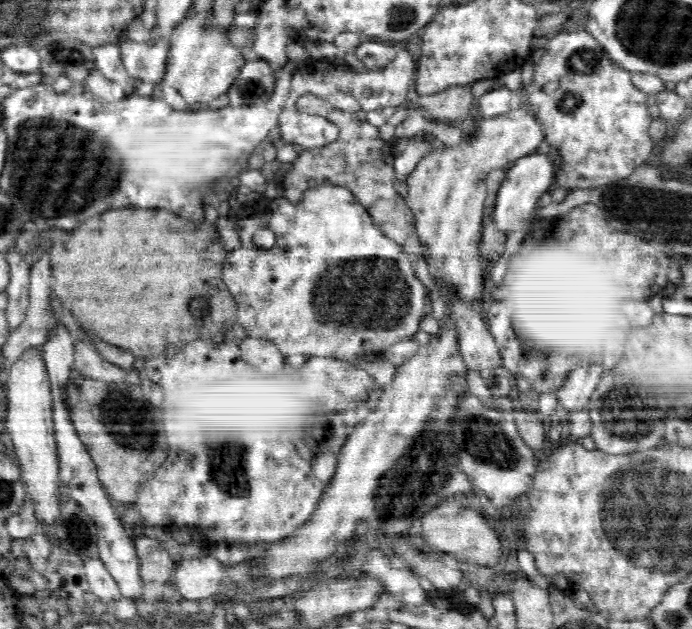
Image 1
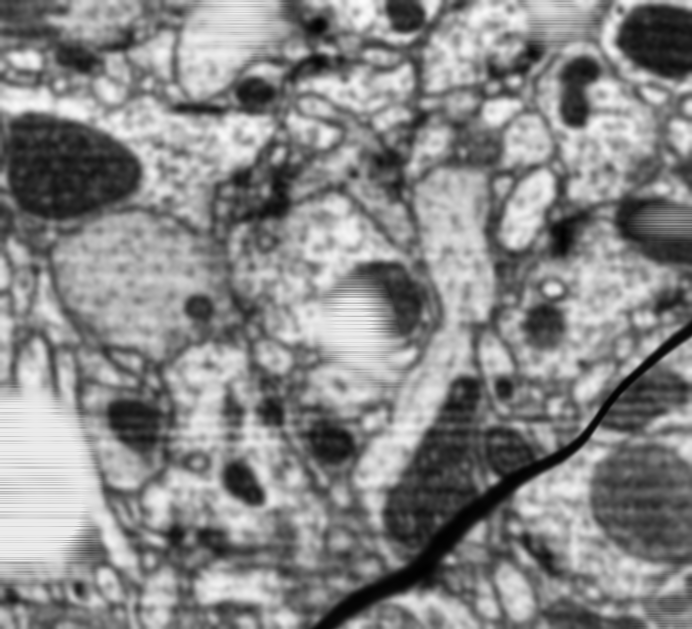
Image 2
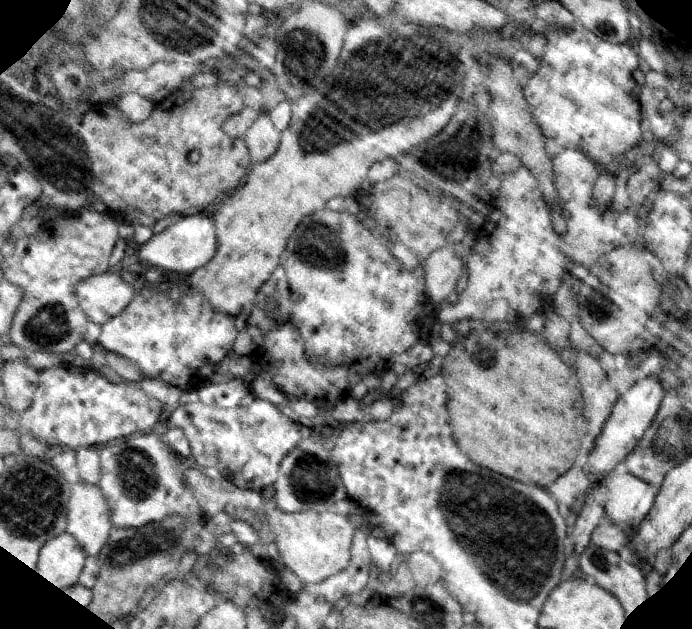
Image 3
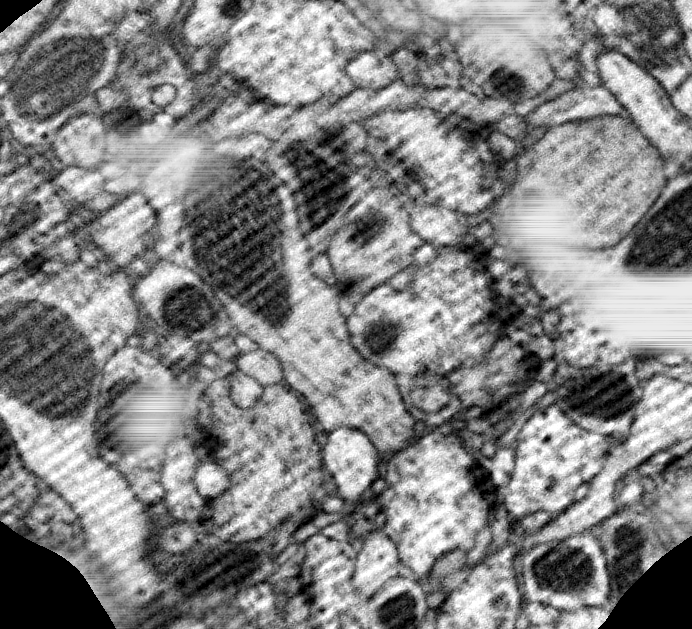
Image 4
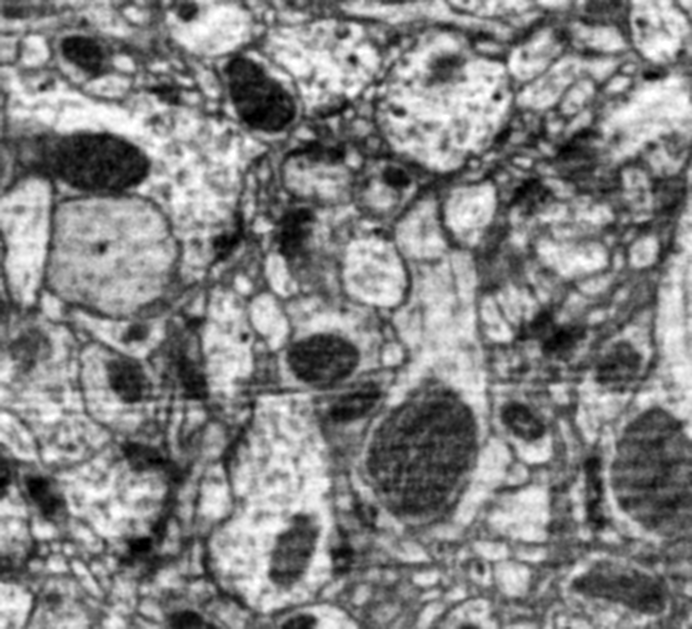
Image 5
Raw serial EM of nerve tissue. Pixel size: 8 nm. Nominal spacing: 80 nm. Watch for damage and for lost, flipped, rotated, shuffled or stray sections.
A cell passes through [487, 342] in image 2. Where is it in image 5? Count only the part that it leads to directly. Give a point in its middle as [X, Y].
[493, 325]

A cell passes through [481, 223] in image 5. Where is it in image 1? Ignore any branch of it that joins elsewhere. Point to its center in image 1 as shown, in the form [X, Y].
[529, 178]

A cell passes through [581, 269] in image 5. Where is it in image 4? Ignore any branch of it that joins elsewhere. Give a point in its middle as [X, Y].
[211, 480]

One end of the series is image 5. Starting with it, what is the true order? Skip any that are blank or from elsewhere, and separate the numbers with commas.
5, 4, 3, 2, 1

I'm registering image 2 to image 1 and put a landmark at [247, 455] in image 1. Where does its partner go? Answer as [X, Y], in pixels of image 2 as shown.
[254, 463]

